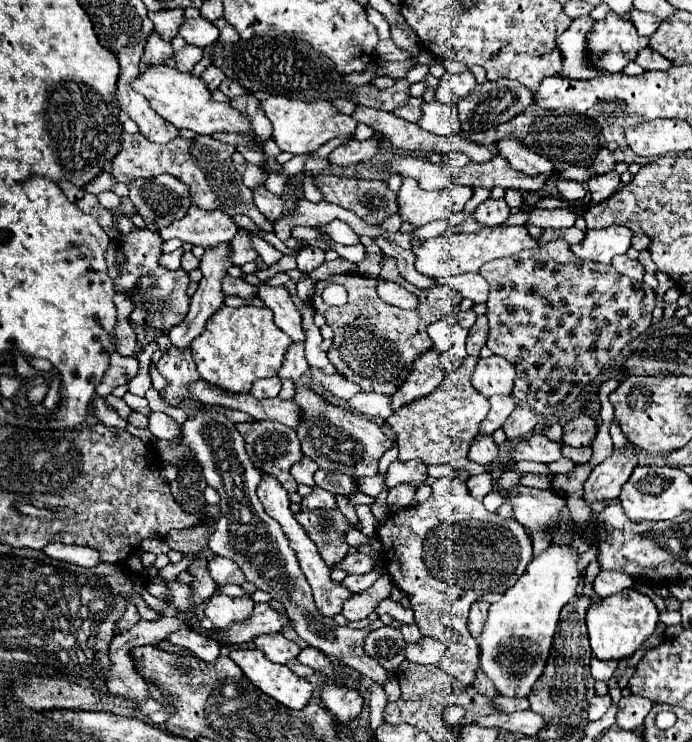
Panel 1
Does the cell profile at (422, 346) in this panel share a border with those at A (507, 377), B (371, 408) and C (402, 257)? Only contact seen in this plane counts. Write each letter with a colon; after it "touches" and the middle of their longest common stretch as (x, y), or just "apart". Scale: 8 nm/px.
A: apart
B: touches (377, 393)
C: touches (404, 277)

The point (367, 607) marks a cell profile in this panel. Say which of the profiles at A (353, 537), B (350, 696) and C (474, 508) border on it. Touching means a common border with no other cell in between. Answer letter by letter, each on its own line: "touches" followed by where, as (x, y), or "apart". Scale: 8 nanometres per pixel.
A: apart
B: apart
C: touches (390, 578)

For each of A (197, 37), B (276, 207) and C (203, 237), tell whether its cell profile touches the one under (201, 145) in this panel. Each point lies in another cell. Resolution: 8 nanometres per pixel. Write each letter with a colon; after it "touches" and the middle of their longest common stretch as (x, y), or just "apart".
A: apart
B: touches (258, 209)
C: touches (210, 209)

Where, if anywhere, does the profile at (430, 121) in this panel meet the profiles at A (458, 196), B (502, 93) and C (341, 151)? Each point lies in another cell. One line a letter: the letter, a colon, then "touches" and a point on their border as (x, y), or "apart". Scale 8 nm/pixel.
A: apart
B: touches (459, 117)
C: apart

